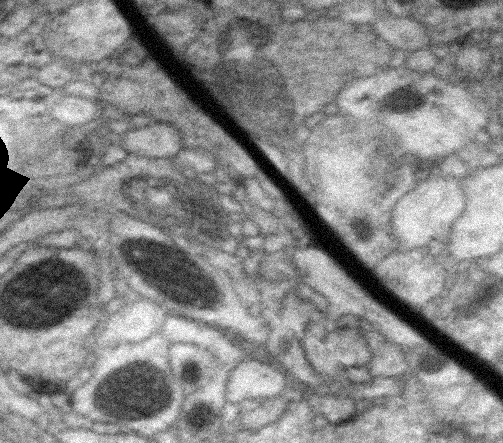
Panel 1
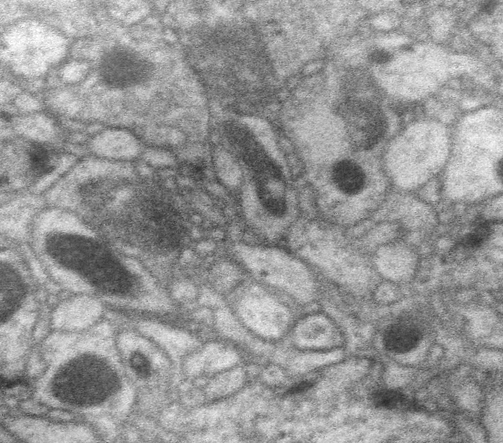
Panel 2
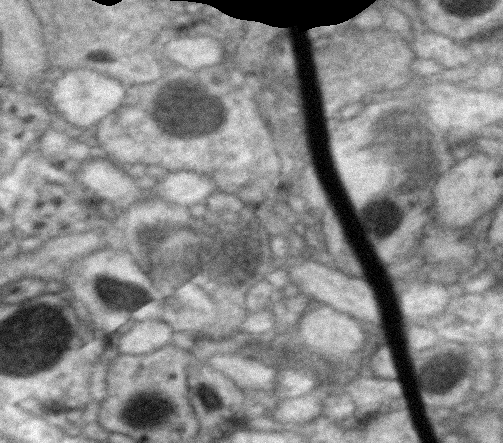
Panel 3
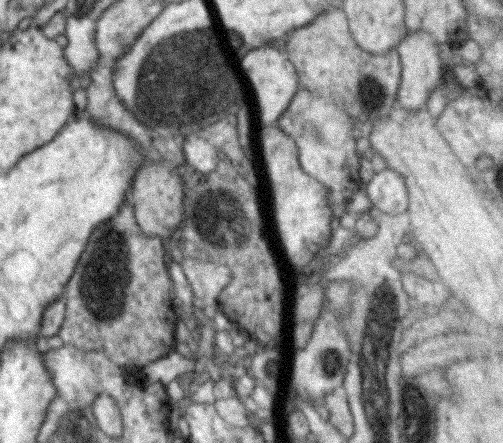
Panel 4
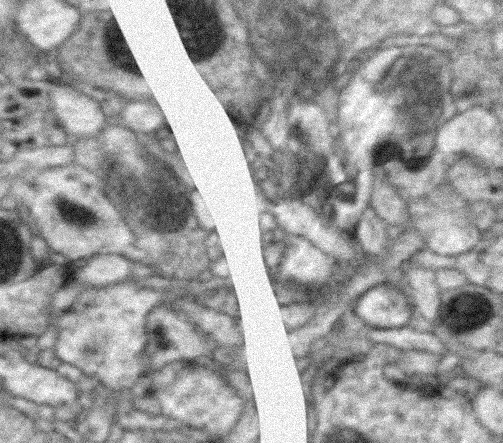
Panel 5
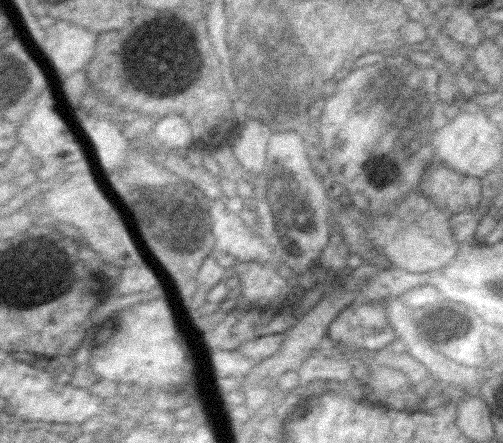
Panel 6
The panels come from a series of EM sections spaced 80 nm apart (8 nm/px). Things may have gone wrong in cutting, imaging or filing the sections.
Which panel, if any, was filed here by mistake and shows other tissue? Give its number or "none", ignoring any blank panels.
4

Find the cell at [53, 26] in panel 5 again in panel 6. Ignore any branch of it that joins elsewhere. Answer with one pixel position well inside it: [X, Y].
[71, 49]

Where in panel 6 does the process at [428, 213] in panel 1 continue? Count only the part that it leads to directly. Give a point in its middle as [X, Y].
[470, 145]

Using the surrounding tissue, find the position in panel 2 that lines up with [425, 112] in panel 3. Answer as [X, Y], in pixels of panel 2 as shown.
[378, 68]

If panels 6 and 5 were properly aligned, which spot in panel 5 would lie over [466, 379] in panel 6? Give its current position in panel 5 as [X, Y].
[485, 363]

